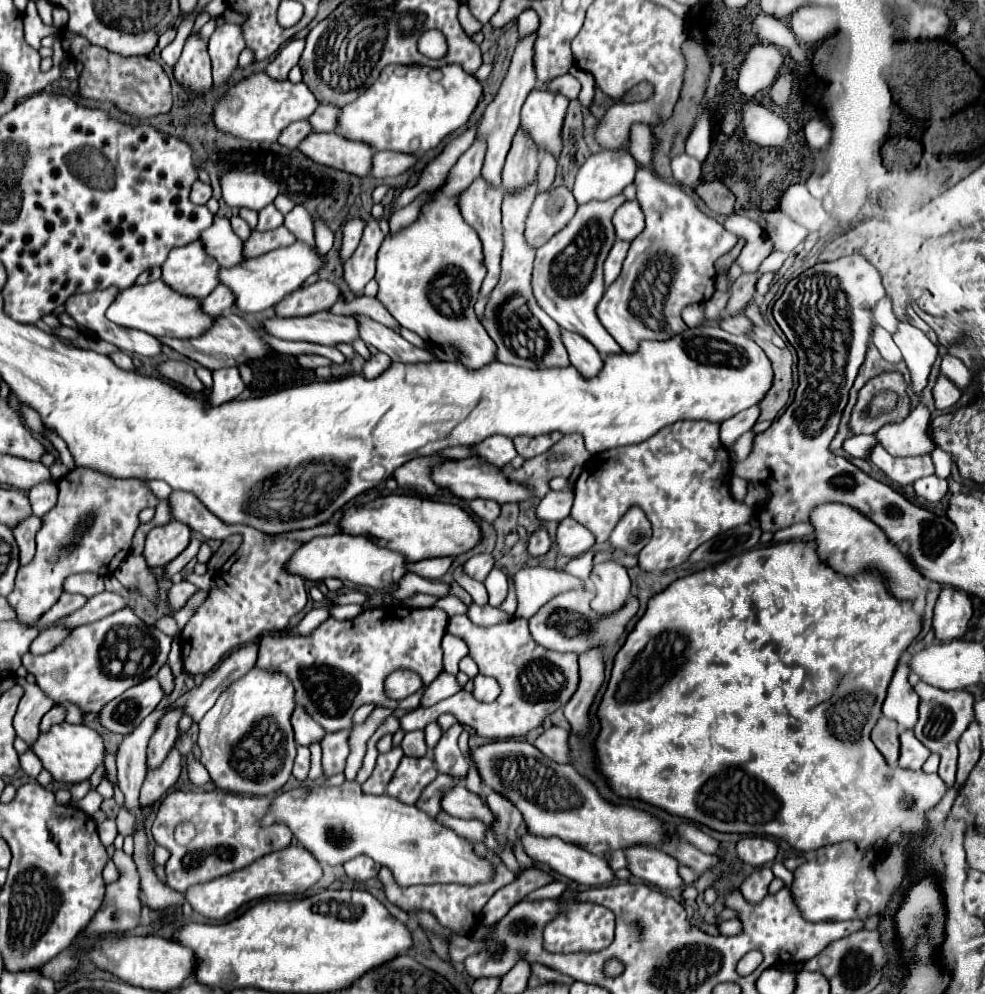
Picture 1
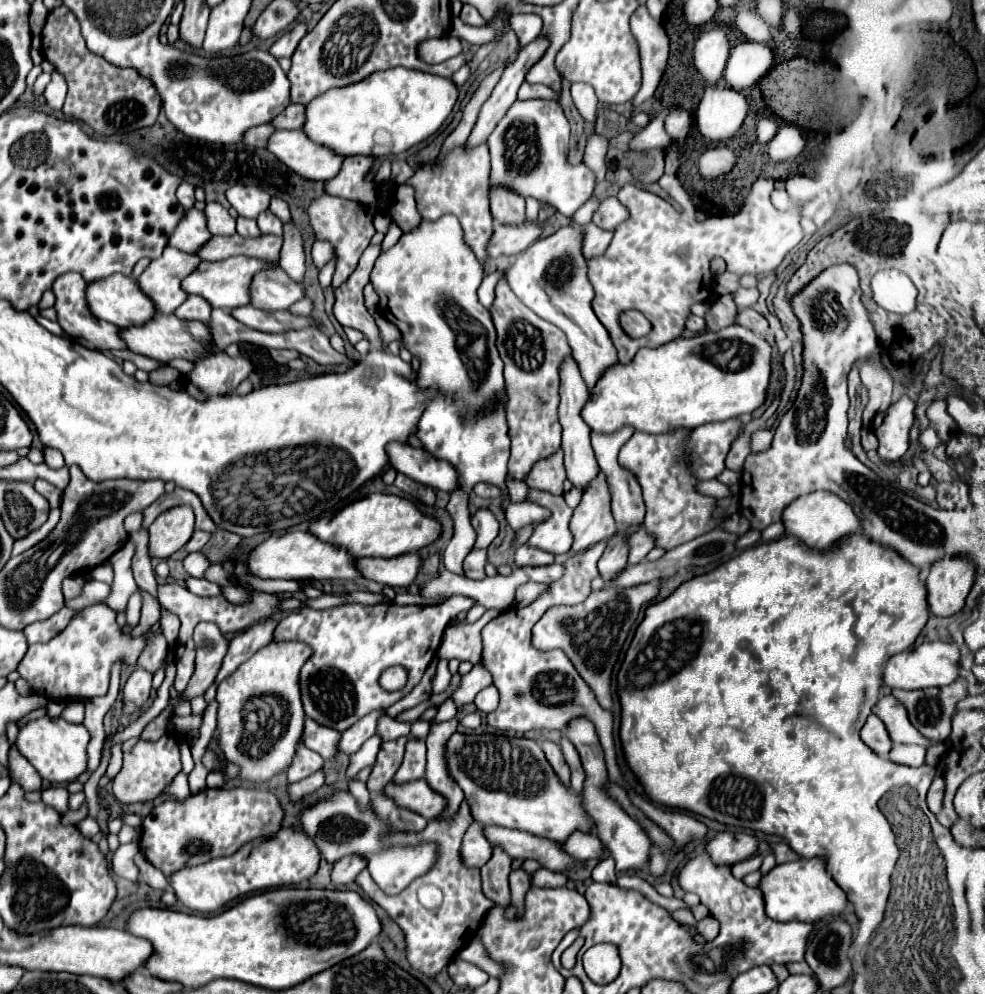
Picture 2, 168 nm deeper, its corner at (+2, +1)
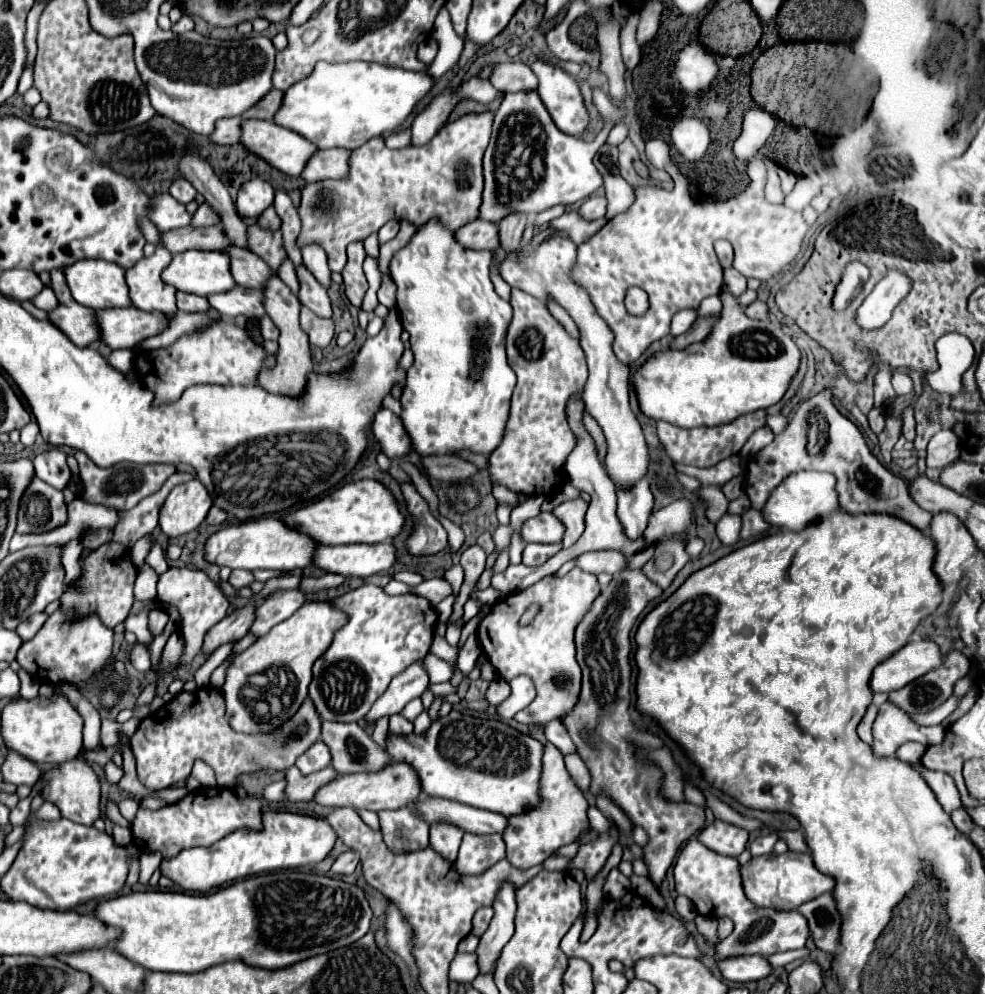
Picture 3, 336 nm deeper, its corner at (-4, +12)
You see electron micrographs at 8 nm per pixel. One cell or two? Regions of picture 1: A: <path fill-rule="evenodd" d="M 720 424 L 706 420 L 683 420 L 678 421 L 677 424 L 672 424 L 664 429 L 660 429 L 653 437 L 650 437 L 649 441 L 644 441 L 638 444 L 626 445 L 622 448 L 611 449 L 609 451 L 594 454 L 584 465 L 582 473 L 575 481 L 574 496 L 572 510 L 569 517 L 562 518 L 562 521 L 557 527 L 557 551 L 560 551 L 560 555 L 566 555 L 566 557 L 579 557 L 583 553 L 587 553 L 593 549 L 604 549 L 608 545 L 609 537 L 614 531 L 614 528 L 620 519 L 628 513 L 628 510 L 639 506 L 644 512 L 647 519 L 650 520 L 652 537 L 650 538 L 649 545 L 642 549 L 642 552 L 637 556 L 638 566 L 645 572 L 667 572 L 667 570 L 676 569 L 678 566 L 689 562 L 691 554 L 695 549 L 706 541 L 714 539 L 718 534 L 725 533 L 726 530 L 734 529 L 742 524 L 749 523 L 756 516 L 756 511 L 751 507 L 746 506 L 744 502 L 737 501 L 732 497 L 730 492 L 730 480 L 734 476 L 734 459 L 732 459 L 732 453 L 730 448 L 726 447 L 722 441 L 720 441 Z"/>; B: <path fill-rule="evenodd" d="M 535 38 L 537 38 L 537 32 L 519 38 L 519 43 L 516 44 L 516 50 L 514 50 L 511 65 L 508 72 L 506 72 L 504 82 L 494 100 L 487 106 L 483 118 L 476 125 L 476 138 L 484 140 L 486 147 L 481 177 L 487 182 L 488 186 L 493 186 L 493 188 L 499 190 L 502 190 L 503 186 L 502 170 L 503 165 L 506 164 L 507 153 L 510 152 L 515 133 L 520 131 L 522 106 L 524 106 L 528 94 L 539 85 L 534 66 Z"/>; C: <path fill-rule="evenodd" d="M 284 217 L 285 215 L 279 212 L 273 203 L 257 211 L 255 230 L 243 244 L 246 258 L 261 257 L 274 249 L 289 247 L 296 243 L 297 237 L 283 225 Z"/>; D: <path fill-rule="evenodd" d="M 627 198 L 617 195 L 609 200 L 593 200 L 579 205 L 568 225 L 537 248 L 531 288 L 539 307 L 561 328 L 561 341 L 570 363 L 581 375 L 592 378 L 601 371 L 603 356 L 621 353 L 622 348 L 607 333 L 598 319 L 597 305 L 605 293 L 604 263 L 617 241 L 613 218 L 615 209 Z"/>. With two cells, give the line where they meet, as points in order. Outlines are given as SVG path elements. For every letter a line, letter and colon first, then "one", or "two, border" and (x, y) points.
A: two, border (570, 516), (583, 524), (594, 535), (595, 548)
B: one
C: two, border (282, 225), (265, 231), (255, 230)
D: two, border (561, 329), (565, 328), (568, 331), (577, 332), (582, 335), (603, 355)

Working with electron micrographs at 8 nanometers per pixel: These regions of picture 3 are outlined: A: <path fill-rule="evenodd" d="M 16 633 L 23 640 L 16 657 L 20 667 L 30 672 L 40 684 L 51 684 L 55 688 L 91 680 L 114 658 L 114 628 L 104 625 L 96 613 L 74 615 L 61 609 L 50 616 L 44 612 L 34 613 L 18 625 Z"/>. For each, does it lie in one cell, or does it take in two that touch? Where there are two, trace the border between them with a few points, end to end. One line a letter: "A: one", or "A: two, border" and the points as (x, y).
A: two, border (48, 616), (35, 634), (23, 641)

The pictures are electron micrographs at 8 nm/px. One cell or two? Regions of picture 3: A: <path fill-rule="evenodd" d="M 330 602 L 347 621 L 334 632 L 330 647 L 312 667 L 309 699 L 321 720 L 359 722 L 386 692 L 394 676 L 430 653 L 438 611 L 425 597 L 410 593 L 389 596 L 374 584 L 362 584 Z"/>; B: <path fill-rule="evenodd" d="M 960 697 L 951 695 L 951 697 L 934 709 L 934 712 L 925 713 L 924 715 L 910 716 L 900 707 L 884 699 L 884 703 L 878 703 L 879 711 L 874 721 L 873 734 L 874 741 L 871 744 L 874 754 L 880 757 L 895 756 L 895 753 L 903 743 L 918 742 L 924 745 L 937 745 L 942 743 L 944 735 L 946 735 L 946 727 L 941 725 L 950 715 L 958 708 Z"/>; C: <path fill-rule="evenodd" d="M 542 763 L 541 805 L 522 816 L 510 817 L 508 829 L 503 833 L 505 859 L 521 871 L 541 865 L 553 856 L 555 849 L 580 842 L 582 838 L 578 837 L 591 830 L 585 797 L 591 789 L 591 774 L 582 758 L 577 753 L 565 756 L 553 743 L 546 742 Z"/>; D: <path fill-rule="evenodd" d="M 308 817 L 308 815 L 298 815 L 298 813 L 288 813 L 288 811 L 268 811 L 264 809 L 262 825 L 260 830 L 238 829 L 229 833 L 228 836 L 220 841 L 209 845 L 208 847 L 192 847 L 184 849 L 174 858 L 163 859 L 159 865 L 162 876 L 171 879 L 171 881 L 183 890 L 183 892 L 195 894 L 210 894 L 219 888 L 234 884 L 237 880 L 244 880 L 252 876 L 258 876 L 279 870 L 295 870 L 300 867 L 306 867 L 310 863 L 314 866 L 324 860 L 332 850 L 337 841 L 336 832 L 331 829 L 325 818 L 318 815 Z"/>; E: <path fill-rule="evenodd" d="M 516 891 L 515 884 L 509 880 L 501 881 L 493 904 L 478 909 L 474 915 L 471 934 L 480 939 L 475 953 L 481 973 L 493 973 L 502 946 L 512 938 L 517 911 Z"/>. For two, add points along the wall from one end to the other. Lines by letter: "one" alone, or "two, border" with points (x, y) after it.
A: one
B: two, border (911, 718), (919, 724), (940, 724)
C: two, border (565, 756), (564, 761), (569, 775), (584, 794)
D: one
E: two, border (491, 906), (493, 915), (487, 928), (479, 938)

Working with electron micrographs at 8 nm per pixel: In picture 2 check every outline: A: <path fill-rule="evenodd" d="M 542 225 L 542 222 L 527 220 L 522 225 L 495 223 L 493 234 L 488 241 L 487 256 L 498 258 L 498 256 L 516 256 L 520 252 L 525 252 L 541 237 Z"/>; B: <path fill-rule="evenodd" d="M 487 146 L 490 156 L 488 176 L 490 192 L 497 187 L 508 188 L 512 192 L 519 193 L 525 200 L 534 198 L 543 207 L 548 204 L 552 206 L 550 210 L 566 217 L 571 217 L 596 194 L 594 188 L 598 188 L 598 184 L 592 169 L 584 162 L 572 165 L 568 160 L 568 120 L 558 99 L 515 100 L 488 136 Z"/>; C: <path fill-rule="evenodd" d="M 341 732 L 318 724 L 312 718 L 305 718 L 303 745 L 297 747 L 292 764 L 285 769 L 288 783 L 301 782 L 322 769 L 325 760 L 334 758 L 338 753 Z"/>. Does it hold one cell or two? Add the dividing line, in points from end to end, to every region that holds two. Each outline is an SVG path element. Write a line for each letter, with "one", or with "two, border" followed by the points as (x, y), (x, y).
A: one
B: one
C: two, border (303, 745), (315, 751), (324, 760)

